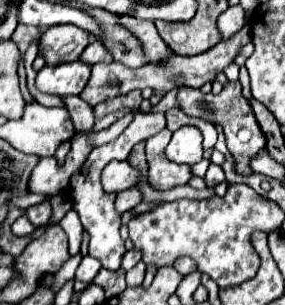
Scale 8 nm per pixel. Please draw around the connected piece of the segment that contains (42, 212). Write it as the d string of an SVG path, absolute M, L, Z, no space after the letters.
M46 195L42 203L24 209L24 215L34 223L34 227L46 225L50 221L50 195Z

